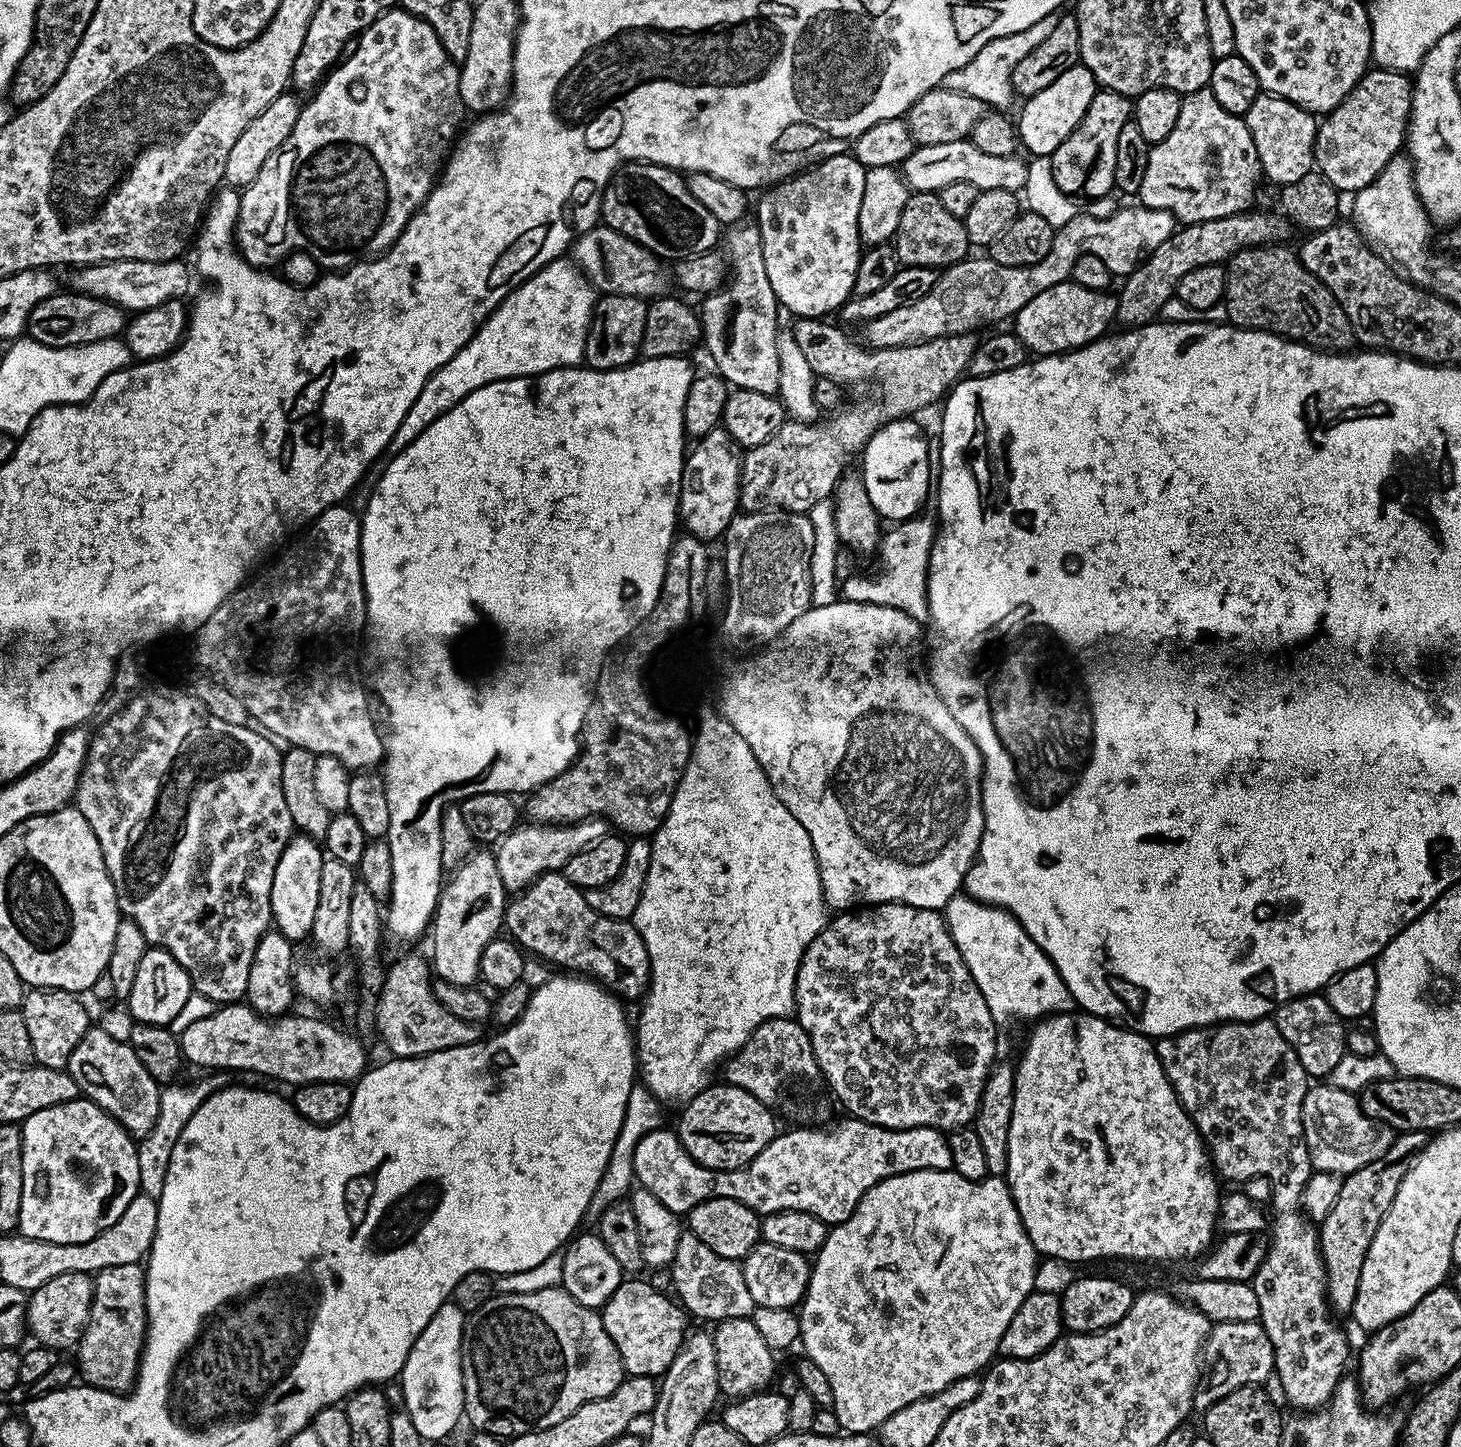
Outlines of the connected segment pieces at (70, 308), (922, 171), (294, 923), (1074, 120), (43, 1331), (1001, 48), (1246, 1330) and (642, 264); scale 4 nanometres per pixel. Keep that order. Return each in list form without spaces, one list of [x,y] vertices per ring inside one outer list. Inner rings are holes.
[[[75,290],[57,291],[56,295],[46,298],[28,319],[27,335],[51,348],[73,348],[79,344],[89,344],[99,340],[114,340],[126,327],[126,312],[108,300],[84,296]]]
[[[971,139],[958,142],[942,142],[938,146],[921,144],[916,146],[902,165],[902,175],[912,192],[939,193],[942,186],[950,186],[950,182],[974,182],[981,190],[997,188],[1019,193],[1026,182],[1027,163],[1019,155],[997,158],[994,154],[986,154],[974,146]]]
[[[303,834],[293,835],[284,853],[278,858],[278,866],[274,870],[274,882],[270,886],[270,906],[272,907],[272,924],[275,931],[280,932],[293,942],[307,937],[314,926],[314,914],[318,910],[318,878],[322,874],[322,866],[326,859],[321,845]]]
[[[1078,63],[1062,70],[1062,74],[1058,74],[1058,78],[1054,78],[1054,82],[1046,86],[1046,90],[1038,90],[1038,94],[1023,101],[1024,109],[1020,112],[1020,120],[1018,116],[1019,143],[1023,147],[1025,144],[1032,156],[1051,157],[1052,152],[1058,150],[1062,142],[1066,142],[1066,138],[1075,130],[1078,122],[1082,122],[1097,90],[1094,74],[1090,74],[1090,70],[1084,64]]]
[[[67,1272],[58,1274],[58,1278],[50,1278],[42,1286],[38,1286],[28,1298],[27,1331],[37,1345],[57,1350],[75,1349],[86,1330],[86,1322],[90,1318],[92,1299],[94,1298],[94,1280],[87,1272]]]
[[[1051,12],[1046,14],[1046,18],[1038,18],[1034,26],[1018,30],[1018,34],[1006,34],[1006,38],[994,38],[986,46],[982,46],[982,50],[978,50],[978,54],[974,54],[974,58],[970,58],[966,66],[946,74],[943,87],[949,88],[951,92],[966,94],[970,98],[978,98],[985,106],[991,106],[993,109],[1007,109],[1007,104],[1014,100],[1012,91],[1014,66],[1018,66],[1018,62],[1022,62],[1022,58],[1026,58],[1026,54],[1030,54],[1034,46],[1044,41],[1053,32],[1054,26],[1058,26],[1059,21],[1060,16],[1056,12]]]
[[[1226,1322],[1212,1324],[1202,1353],[1202,1379],[1199,1381],[1194,1404],[1197,1409],[1209,1408],[1239,1388],[1260,1386],[1273,1375],[1274,1346],[1266,1338],[1266,1330],[1258,1322]]]
[[[597,226],[586,234],[575,237],[570,256],[597,293],[656,298],[669,291],[670,276],[667,271],[664,273],[665,265],[661,257],[655,256],[650,249],[643,248],[631,236],[623,236],[613,228]]]

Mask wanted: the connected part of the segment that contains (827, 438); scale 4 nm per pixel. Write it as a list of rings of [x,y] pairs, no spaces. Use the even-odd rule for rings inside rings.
[[[800,318],[795,321],[796,328],[791,329],[792,337],[802,346],[802,355],[814,366],[817,377],[825,376],[836,384],[847,386],[859,380],[873,380],[880,387],[884,400],[864,400],[857,408],[848,408],[837,414],[833,420],[825,424],[813,422],[801,424],[792,422],[786,430],[773,434],[769,440],[756,448],[747,449],[742,456],[740,469],[740,502],[744,512],[762,512],[769,508],[785,512],[811,513],[815,504],[831,497],[836,491],[836,483],[845,475],[844,456],[859,457],[870,442],[870,438],[884,424],[891,420],[902,420],[915,417],[915,412],[928,408],[932,403],[943,401],[948,393],[956,387],[958,381],[967,373],[970,358],[974,358],[978,340],[971,332],[963,332],[957,336],[939,336],[933,340],[922,340],[919,344],[903,344],[901,348],[870,348],[863,343],[851,340],[843,327],[835,328],[824,318]]]

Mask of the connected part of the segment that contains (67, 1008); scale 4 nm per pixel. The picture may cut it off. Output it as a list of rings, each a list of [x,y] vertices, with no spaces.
[[[37,988],[25,995],[22,1011],[30,1033],[32,1059],[39,1067],[67,1069],[74,1046],[82,1042],[90,1027],[88,1012],[80,1000],[83,999],[77,993],[63,992],[60,988]]]

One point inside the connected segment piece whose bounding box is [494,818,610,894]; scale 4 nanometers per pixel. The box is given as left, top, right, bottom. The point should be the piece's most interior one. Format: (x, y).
(531, 849)

